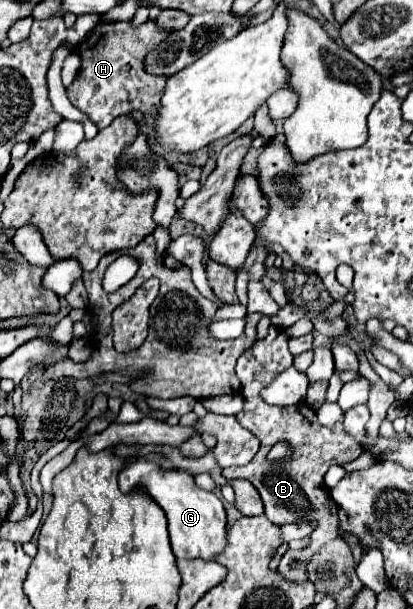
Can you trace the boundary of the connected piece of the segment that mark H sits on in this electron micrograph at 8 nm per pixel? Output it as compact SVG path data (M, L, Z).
M148 20L140 26L132 26L132 22L100 22L88 36L86 40L80 42L78 46L78 56L80 56L80 70L76 74L76 80L72 82L72 86L66 88L70 102L82 110L84 114L90 116L90 120L98 126L98 128L106 128L108 124L112 124L112 120L120 114L132 112L132 110L140 110L142 114L158 114L158 106L160 106L160 98L164 94L164 84L168 80L168 76L154 76L148 74L144 70L144 60L146 54L150 50L154 50L160 42L164 42L168 36L172 34L172 30L158 30L156 20Z

